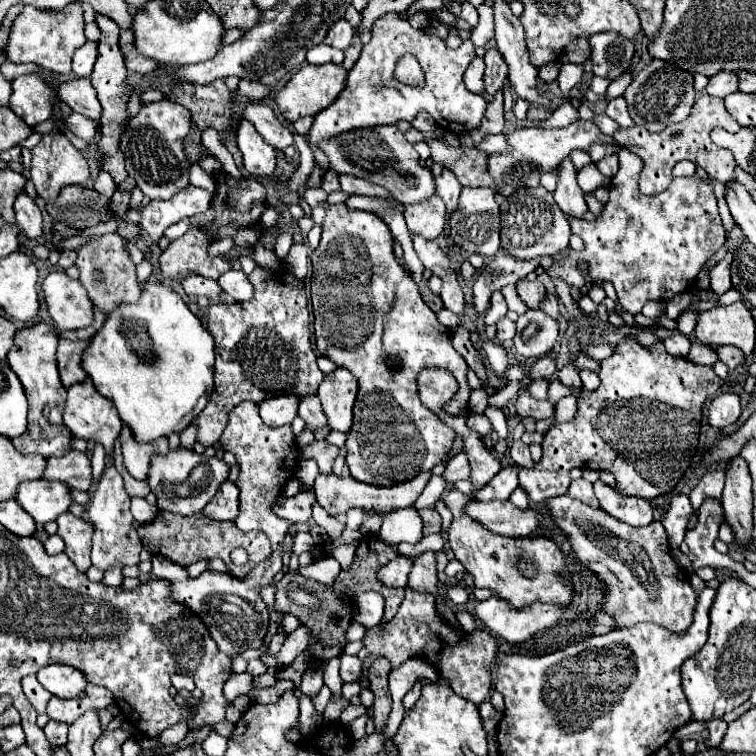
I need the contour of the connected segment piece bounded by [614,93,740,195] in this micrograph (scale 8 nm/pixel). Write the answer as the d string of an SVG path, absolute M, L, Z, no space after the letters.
M704 93L696 99L694 109L692 109L688 119L684 119L676 125L668 125L668 129L664 129L660 133L648 133L648 129L640 129L638 125L628 127L628 129L618 129L614 133L614 141L616 141L616 145L626 147L628 151L636 153L644 161L644 169L640 173L640 191L644 195L656 195L656 193L662 193L664 189L668 189L668 185L672 181L672 167L682 159L694 161L696 165L700 165L716 181L728 183L728 181L734 179L736 161L734 161L732 153L728 149L716 147L710 139L710 131L716 125L722 125L724 129L730 129L730 131L740 129L740 125L726 111L724 101Z

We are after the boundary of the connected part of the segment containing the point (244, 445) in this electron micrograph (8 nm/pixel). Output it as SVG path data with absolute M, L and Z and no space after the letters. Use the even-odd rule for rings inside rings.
M244 401L232 409L228 427L220 437L220 445L224 451L232 451L236 455L236 461L240 463L240 475L236 479L236 487L240 489L240 513L234 521L236 527L240 527L242 531L264 531L272 543L272 549L278 549L284 543L290 523L274 515L270 511L270 505L276 501L276 497L282 495L284 481L296 469L298 449L292 427L268 427L258 415L258 405Z

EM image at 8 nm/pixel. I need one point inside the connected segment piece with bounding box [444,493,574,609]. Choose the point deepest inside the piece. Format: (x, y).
(491, 559)

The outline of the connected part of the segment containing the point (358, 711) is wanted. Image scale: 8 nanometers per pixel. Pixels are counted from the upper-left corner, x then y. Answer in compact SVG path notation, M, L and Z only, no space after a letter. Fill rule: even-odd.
M348 705L344 711L342 711L342 715L340 715L340 721L344 723L344 725L350 725L356 717L360 717L360 715L364 715L366 713L366 707L364 705Z

